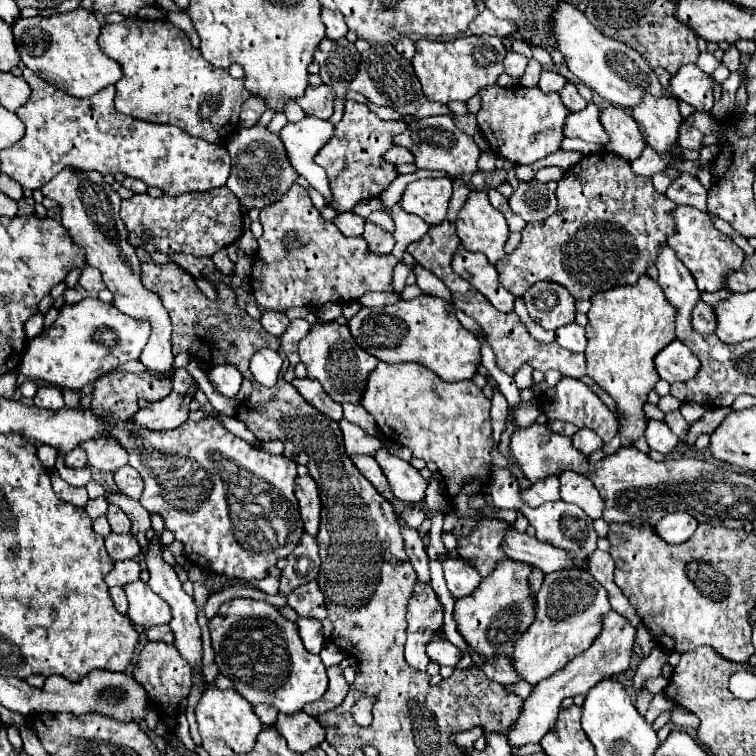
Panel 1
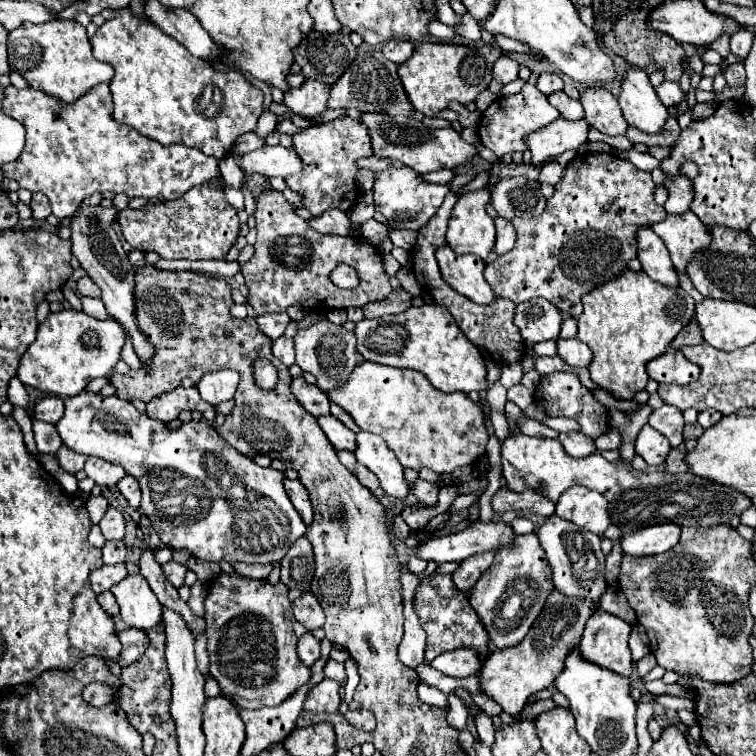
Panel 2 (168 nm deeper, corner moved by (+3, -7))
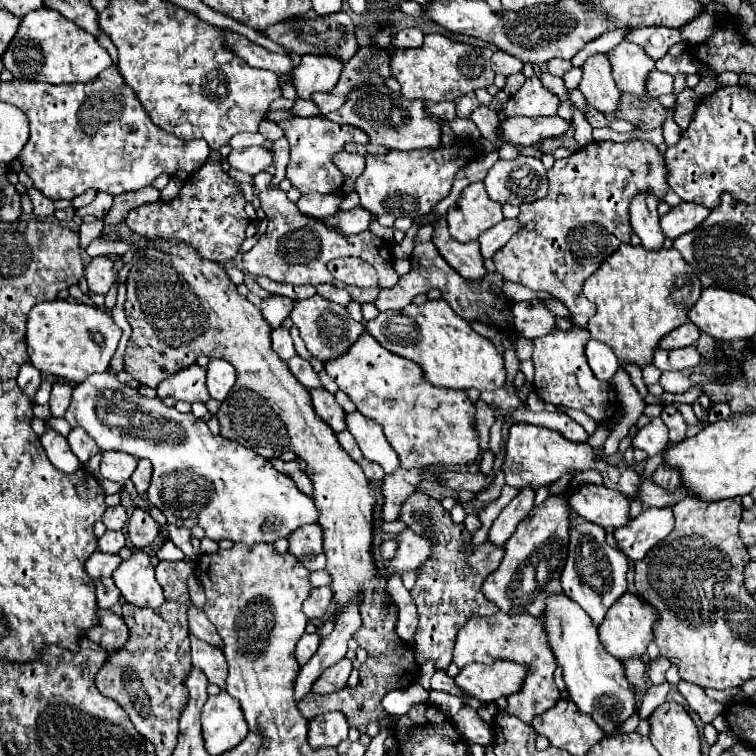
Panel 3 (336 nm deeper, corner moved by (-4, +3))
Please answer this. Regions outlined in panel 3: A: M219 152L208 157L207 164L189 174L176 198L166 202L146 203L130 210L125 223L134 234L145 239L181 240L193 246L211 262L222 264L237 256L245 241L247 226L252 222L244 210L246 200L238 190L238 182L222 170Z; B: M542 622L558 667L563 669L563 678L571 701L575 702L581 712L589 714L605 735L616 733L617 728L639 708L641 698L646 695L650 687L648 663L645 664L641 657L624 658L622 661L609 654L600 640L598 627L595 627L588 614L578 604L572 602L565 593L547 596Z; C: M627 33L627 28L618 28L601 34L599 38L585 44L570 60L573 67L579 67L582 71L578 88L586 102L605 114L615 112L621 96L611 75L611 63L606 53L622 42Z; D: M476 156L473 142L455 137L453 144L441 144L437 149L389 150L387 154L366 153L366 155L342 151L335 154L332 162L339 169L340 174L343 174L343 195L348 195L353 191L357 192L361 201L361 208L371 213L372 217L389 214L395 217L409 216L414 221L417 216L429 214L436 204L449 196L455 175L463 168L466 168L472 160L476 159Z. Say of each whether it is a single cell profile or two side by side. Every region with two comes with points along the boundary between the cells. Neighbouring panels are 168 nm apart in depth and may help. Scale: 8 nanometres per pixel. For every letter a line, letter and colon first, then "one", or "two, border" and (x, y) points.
A: one
B: two, border (622, 661), (624, 675), (630, 684), (630, 690), (636, 700), (636, 709)
C: two, border (605, 54), (603, 52), (593, 53), (584, 61), (580, 68)
D: two, border (364, 155), (364, 169), (354, 182), (354, 190)

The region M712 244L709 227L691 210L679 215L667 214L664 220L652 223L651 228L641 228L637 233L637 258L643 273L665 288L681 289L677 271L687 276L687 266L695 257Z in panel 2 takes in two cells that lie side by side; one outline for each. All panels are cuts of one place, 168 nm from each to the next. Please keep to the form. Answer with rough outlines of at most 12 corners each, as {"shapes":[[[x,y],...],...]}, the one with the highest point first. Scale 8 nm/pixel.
{"shapes":[[[691,210],[652,223],[676,271],[712,244],[709,227]],[[651,228],[637,233],[643,273],[665,288],[681,289],[664,242]]]}

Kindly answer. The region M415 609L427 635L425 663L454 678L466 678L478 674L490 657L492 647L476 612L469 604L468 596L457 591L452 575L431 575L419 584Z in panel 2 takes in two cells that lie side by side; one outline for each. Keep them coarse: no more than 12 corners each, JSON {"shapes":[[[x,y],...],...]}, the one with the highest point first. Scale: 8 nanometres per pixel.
{"shapes":[[[452,575],[419,584],[425,663],[460,648],[481,666],[492,647]],[[473,649],[444,652],[429,663],[454,678],[478,674]]]}

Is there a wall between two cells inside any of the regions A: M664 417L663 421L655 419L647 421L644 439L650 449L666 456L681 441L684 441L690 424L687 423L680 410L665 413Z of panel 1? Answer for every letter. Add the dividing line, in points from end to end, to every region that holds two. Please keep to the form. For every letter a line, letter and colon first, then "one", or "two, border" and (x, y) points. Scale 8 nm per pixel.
A: two, border (663, 420), (671, 431), (680, 441)

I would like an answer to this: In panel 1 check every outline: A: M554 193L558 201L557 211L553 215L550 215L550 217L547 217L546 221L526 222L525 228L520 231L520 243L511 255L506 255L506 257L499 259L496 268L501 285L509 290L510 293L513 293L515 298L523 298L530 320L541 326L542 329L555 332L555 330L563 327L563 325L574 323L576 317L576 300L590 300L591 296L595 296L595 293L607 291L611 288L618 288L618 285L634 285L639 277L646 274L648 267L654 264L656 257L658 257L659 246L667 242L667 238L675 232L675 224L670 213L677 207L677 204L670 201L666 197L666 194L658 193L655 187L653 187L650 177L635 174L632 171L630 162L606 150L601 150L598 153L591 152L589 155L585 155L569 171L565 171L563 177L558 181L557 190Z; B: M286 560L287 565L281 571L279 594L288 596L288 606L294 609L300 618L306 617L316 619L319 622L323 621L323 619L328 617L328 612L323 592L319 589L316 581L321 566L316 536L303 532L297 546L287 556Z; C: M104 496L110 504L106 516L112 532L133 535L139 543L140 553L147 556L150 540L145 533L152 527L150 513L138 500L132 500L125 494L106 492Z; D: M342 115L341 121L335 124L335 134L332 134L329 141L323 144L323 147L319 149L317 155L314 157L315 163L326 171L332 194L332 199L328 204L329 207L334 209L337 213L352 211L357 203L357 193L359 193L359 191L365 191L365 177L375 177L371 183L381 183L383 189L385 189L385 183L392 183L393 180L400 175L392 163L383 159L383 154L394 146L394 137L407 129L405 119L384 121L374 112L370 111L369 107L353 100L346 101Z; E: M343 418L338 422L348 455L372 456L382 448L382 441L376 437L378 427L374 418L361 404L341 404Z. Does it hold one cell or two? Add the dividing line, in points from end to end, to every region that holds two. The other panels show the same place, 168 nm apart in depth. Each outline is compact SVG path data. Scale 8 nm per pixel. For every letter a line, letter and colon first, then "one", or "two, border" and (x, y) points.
A: two, border (523, 297), (536, 282), (551, 280), (560, 284), (575, 300)
B: two, border (315, 580), (297, 586), (288, 596)
C: two, border (110, 504), (114, 503), (129, 519), (130, 533)
D: one
E: two, border (343, 418), (354, 422), (370, 434), (375, 435)

